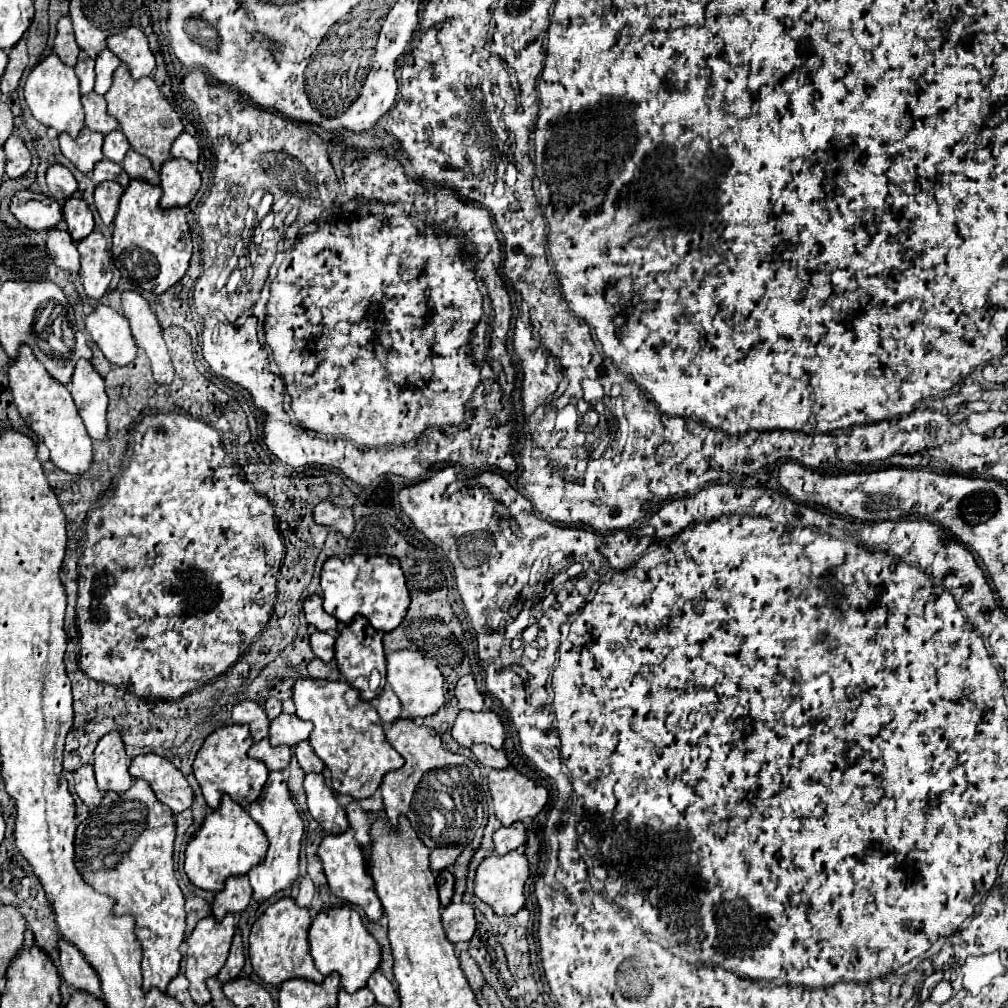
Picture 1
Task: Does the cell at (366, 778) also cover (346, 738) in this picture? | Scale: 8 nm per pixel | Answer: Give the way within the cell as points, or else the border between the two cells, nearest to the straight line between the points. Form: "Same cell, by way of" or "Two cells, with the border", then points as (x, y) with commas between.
Same cell, by way of (371, 770), (358, 737)

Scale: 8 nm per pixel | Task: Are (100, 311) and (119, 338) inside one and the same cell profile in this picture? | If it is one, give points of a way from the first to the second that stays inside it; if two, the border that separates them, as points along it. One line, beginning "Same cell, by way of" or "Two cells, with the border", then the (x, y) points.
Same cell, by way of (112, 325)

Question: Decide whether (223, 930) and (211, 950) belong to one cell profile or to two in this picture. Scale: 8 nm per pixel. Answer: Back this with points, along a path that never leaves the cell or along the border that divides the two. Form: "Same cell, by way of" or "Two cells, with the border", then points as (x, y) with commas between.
Same cell, by way of (215, 940)

